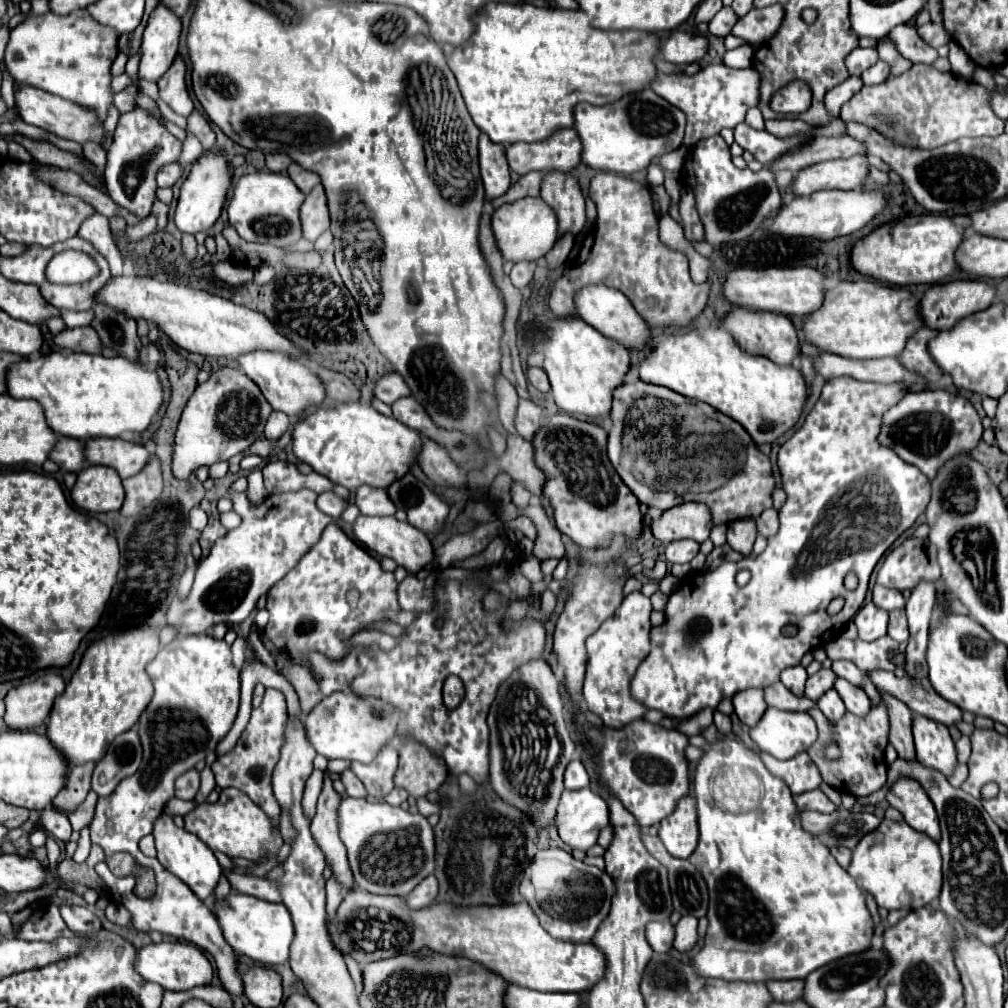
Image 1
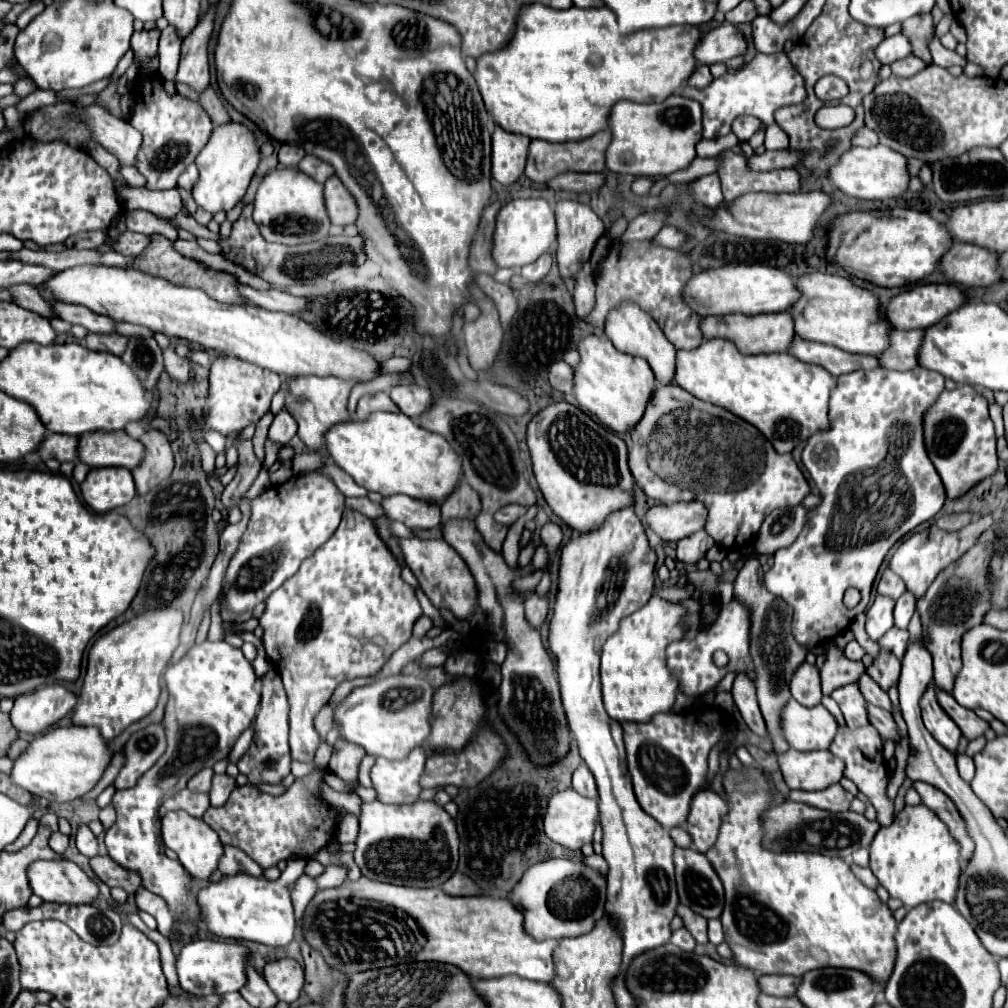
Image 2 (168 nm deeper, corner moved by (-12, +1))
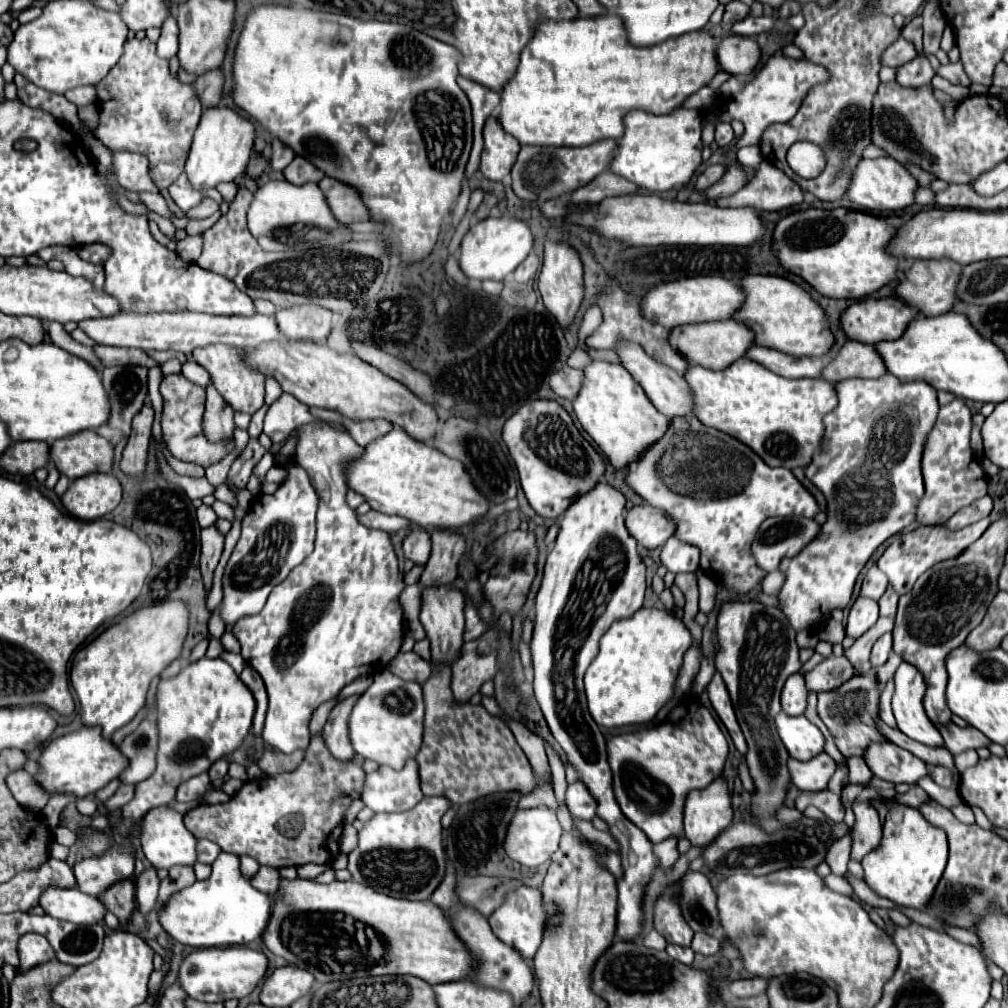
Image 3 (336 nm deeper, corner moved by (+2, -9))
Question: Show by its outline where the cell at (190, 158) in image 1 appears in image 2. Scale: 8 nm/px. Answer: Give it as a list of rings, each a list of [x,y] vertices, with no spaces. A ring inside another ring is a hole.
[[[166,27],[160,33],[160,45],[158,45],[158,57],[160,67],[158,73],[164,81],[174,81],[176,69],[178,69],[178,57],[180,57],[180,39],[172,27]]]

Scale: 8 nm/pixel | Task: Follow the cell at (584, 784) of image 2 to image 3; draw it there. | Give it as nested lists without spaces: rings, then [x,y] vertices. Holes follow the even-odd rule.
[[[576,781],[576,783],[568,785],[566,805],[568,805],[568,809],[574,817],[586,819],[586,821],[594,819],[596,807],[598,807],[598,803],[594,803],[594,797],[590,795],[588,787],[582,781]]]

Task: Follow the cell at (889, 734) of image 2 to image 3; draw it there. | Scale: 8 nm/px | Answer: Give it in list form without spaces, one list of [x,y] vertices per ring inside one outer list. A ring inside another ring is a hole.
[[[886,741],[872,743],[866,751],[866,763],[872,773],[890,783],[916,783],[928,775],[926,763],[910,755],[910,751]]]

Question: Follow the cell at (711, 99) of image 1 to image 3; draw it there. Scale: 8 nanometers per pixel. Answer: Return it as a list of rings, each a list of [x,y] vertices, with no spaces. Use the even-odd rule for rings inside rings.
[[[774,55],[758,71],[758,75],[752,79],[752,83],[748,83],[744,87],[744,91],[740,91],[736,97],[728,97],[726,101],[716,99],[716,103],[710,105],[704,111],[704,115],[708,113],[704,123],[712,115],[716,115],[720,121],[738,119],[746,127],[746,145],[758,145],[764,129],[770,123],[786,123],[786,121],[790,121],[796,115],[796,111],[800,109],[800,105],[806,99],[808,91],[814,85],[826,83],[826,79],[830,79],[830,75],[826,73],[826,69],[822,65],[810,63],[808,59],[796,61],[796,59],[790,59],[790,57],[784,57],[784,55]],[[722,107],[724,107],[724,111],[722,111]]]

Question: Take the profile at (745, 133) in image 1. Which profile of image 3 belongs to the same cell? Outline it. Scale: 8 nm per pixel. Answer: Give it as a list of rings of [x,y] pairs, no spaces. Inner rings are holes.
[[[718,123],[718,127],[716,127],[716,143],[722,147],[722,145],[728,145],[732,139],[734,139],[734,131],[732,131],[730,123]]]

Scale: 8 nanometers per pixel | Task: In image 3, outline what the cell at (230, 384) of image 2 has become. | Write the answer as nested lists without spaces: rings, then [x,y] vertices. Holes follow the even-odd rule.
[[[210,345],[210,347],[198,347],[198,351],[192,351],[192,357],[196,363],[200,363],[208,373],[212,383],[218,387],[222,397],[236,409],[244,413],[256,413],[264,405],[264,375],[260,371],[254,371],[252,367],[246,367],[242,353],[238,347],[226,347],[226,345]]]

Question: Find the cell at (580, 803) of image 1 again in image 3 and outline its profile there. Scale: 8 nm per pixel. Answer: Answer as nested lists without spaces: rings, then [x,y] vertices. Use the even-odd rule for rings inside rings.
[[[552,809],[516,811],[506,831],[506,853],[526,867],[538,867],[558,849],[562,827]]]

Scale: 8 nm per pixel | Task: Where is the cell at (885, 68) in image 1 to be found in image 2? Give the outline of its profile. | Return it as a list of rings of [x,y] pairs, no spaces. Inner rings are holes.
[[[908,55],[908,57],[904,57],[904,59],[898,59],[898,61],[894,61],[894,63],[890,65],[892,75],[896,75],[896,77],[912,77],[912,75],[916,75],[918,71],[922,71],[924,67],[926,67],[924,61],[920,61],[920,59],[914,57],[914,55]]]

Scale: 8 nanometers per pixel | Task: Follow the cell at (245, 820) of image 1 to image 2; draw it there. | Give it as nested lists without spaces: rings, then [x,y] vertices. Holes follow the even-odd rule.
[[[298,779],[280,797],[268,795],[252,785],[236,787],[222,807],[210,807],[202,819],[218,833],[222,845],[232,845],[248,853],[264,869],[282,859],[312,857],[336,833],[336,815],[318,795],[320,781]]]

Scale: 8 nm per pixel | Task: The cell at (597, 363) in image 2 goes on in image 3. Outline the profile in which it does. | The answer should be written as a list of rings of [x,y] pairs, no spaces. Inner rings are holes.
[[[592,361],[584,369],[584,385],[580,395],[574,399],[574,413],[584,431],[602,449],[614,469],[626,469],[634,465],[642,453],[658,443],[668,431],[670,421],[656,411],[648,401],[642,387],[622,367],[606,361]]]

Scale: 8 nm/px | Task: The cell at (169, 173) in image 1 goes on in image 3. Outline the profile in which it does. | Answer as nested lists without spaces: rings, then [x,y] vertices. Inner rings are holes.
[[[184,173],[170,185],[170,195],[182,211],[188,211],[188,209],[196,207],[204,199],[202,193],[194,191],[194,187],[190,187],[190,181]]]

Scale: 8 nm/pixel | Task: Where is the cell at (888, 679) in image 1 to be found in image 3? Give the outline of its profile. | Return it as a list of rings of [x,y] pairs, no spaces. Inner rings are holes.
[[[948,723],[948,725],[940,725],[938,731],[944,737],[944,745],[952,755],[958,755],[958,753],[968,751],[968,749],[988,747],[992,743],[984,733],[980,733],[978,729],[974,729],[970,725],[958,727],[954,723]]]

